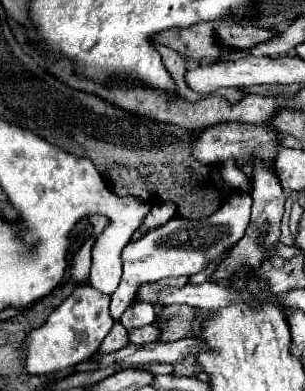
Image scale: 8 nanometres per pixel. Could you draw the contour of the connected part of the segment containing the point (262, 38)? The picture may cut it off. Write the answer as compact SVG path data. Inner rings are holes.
M222 24L216 28L218 40L226 46L234 46L234 48L254 48L256 44L268 42L270 38L274 38L278 32L276 30L262 30L258 26L228 26Z

